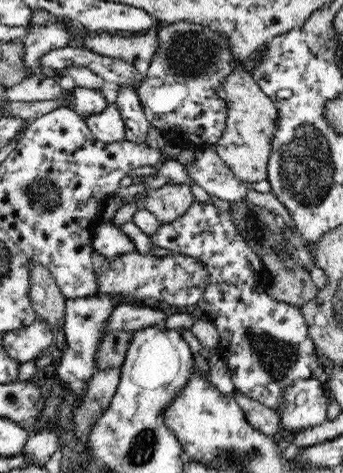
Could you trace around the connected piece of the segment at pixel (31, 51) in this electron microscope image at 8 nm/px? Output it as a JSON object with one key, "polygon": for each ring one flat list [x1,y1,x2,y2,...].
{"polygon":[[63,25,39,26,30,28,28,38,24,40,23,69,27,73,43,70,40,60,50,51,67,46,67,42,75,37,69,37]]}

